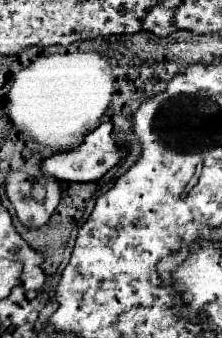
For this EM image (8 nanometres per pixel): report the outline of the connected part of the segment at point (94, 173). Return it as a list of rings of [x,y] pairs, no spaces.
[[[102,123],[98,129],[94,129],[92,133],[86,135],[82,145],[78,145],[72,151],[60,151],[60,153],[54,153],[54,155],[42,159],[40,167],[42,167],[42,173],[54,175],[58,181],[80,181],[80,183],[86,183],[86,181],[98,181],[124,155],[126,153],[122,149],[118,149],[118,143],[112,137],[112,123]]]

